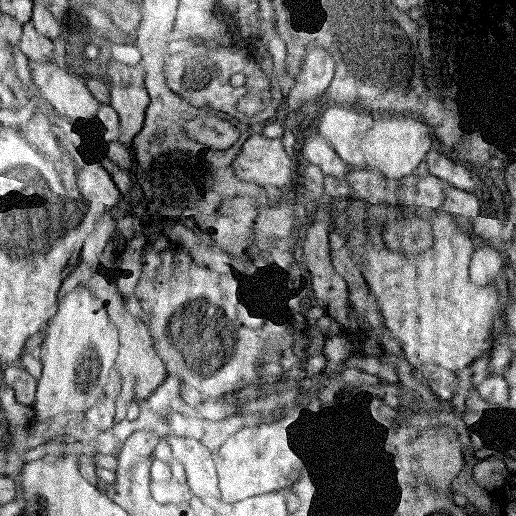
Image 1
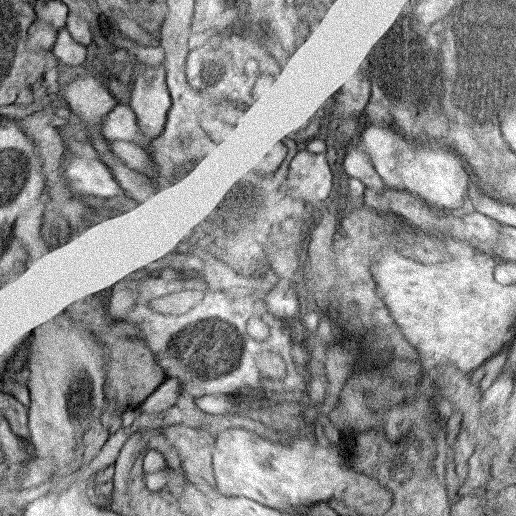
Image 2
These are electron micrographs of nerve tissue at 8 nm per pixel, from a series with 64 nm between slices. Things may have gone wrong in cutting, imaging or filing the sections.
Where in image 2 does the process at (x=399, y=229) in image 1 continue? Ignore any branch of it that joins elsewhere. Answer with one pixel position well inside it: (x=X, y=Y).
(x=426, y=253)

